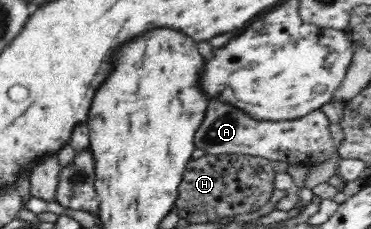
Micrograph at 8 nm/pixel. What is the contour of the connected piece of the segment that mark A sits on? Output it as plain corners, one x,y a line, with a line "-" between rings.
209,100
205,117
196,129
194,149
201,149
204,155
251,155
269,161
291,161
303,163
303,159
317,157
321,153
331,159
338,151
337,140
330,131
331,122
321,109
293,121
255,121
240,109

